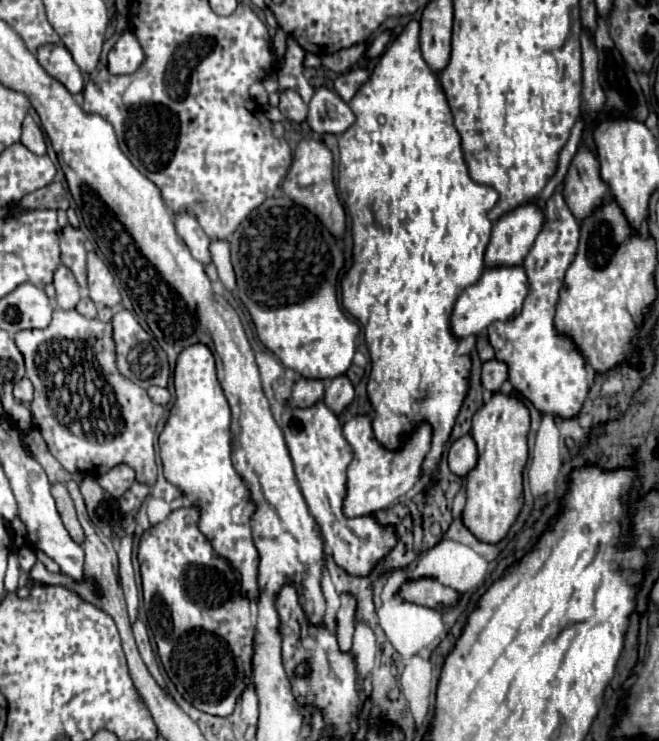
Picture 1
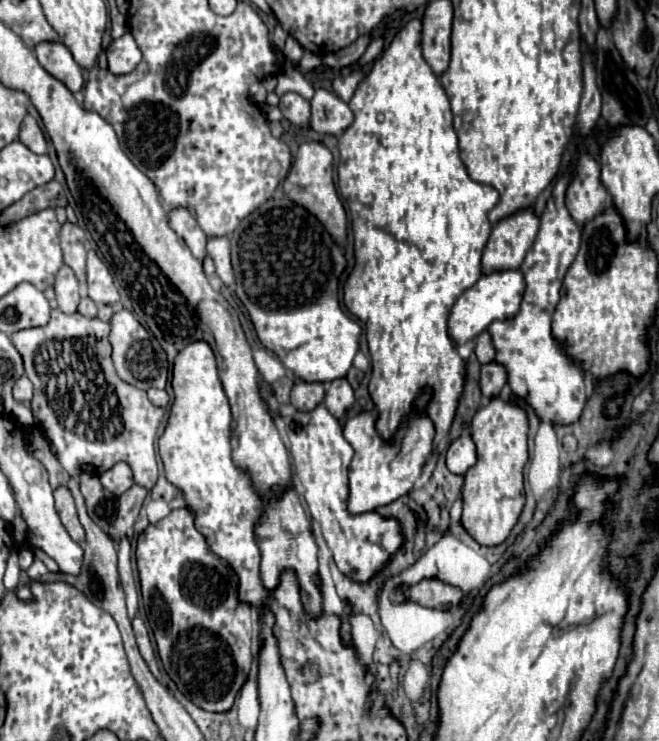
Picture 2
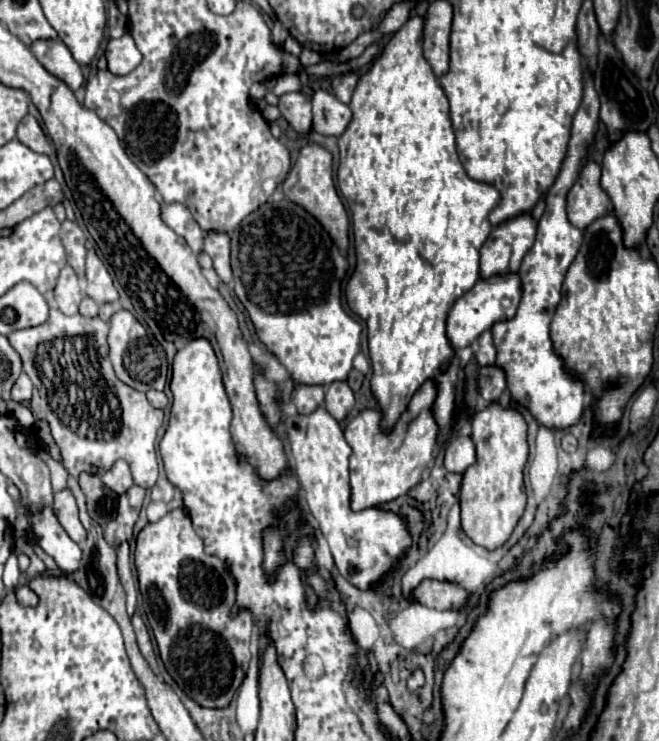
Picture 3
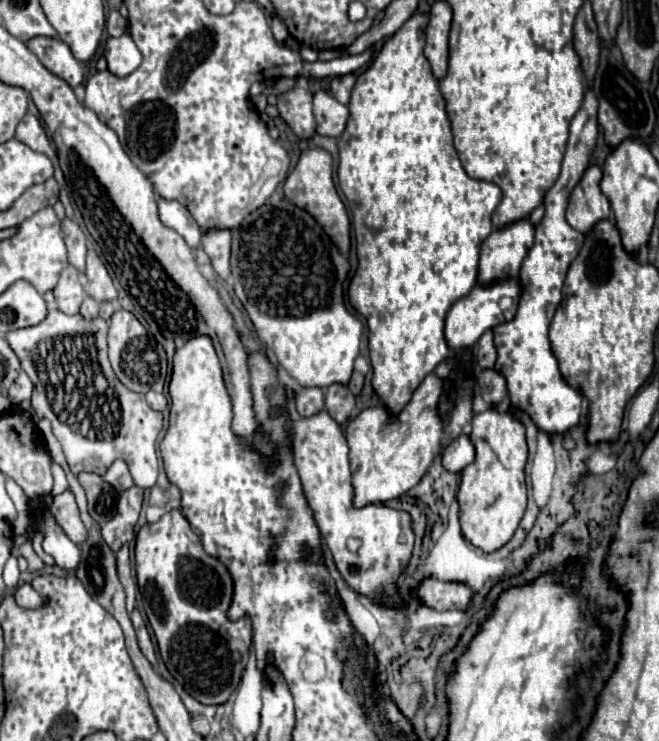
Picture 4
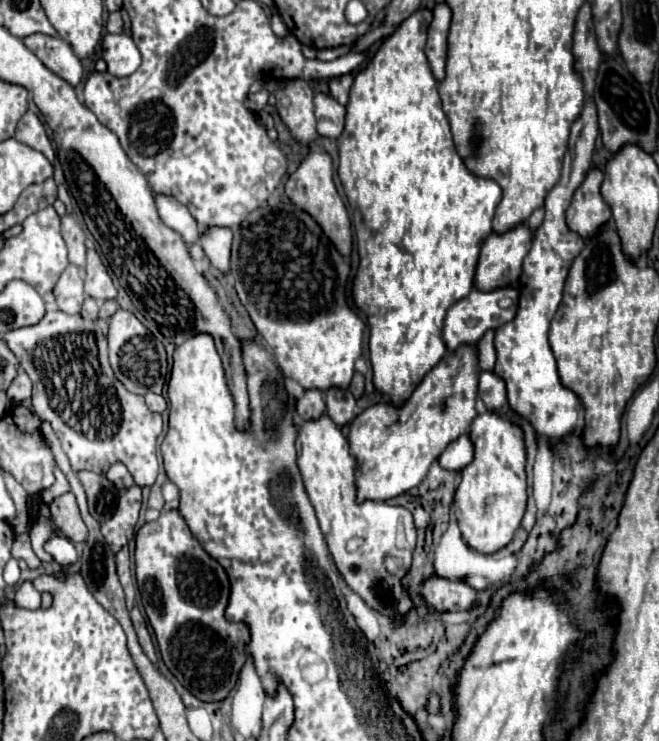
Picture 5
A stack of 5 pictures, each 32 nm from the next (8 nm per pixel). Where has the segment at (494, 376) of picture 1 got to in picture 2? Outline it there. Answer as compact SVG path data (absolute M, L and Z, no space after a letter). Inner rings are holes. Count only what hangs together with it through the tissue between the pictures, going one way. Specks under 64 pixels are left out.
M490 362L490 364L482 366L480 388L482 388L482 396L484 398L496 398L504 384L506 384L506 370L504 370L504 366L500 366L496 362Z

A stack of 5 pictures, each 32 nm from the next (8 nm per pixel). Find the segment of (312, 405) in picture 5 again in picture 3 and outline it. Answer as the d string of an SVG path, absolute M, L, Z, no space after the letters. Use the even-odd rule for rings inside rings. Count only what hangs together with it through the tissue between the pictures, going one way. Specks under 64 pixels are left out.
M298 386L292 392L292 402L298 408L298 414L312 414L312 410L324 406L324 388L322 386Z

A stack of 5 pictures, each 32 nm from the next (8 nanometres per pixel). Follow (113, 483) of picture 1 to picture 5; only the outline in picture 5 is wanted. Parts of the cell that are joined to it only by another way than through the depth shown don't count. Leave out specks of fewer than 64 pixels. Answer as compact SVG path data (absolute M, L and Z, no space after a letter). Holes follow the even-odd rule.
M114 464L108 472L106 472L106 478L110 482L116 484L116 488L128 488L128 482L130 482L130 476L128 476L128 468L124 464Z

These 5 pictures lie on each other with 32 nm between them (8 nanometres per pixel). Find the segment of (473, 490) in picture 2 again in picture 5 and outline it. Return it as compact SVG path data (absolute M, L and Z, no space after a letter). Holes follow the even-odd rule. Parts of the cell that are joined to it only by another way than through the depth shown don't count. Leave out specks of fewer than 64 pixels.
M484 412L470 424L474 460L462 470L462 482L454 492L454 516L462 540L476 552L494 554L514 538L526 510L526 450L522 430L506 418Z

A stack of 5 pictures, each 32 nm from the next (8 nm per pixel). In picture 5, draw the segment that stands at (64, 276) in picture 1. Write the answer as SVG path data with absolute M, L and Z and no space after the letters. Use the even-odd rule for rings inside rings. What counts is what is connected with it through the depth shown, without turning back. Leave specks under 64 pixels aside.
M70 264L62 272L58 284L54 286L54 296L56 296L56 304L62 312L80 314L80 308L82 308L86 294L84 294L84 280L80 276L78 266Z

